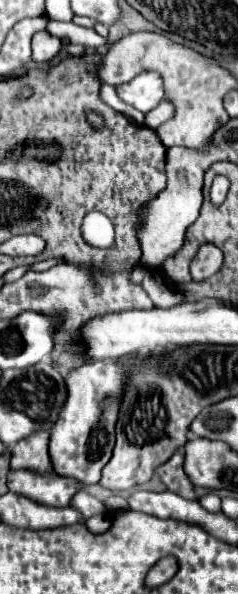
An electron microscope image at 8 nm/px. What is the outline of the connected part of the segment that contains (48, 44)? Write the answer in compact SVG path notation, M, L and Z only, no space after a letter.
M36 32L36 36L32 36L32 60L36 64L48 64L60 54L60 50L62 44L56 36L48 32Z

